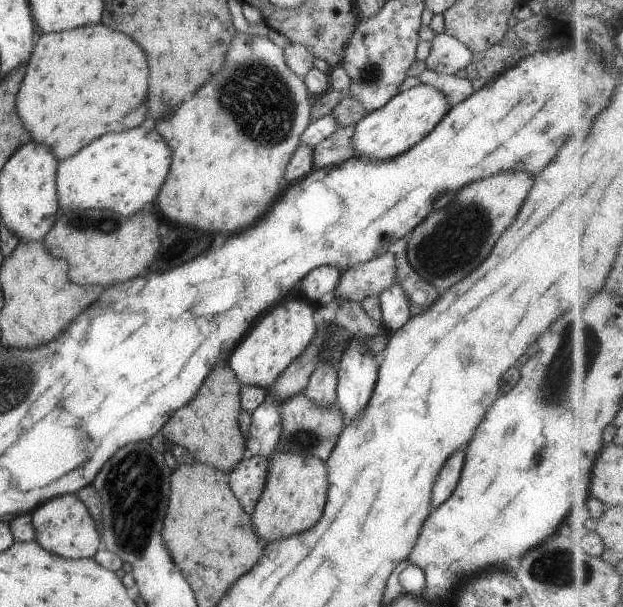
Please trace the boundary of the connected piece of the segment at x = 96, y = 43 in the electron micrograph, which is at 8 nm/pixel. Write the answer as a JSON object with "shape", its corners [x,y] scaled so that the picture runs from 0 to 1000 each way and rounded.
{"shape":[[[165,36],[67,54],[43,100],[40,130],[26,160],[26,181],[50,231],[72,237],[98,265],[165,219],[196,217],[226,206],[236,189],[236,130],[239,110],[233,84],[207,58],[175,48]]]}

